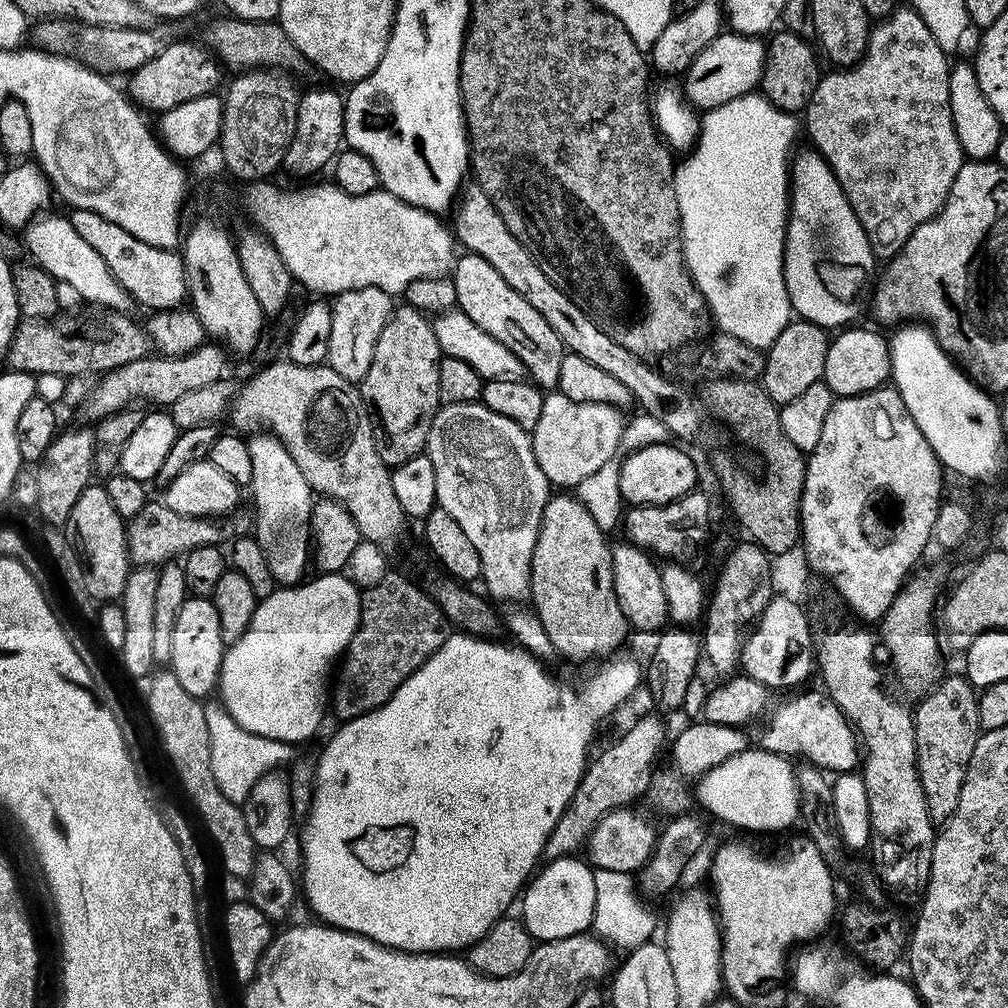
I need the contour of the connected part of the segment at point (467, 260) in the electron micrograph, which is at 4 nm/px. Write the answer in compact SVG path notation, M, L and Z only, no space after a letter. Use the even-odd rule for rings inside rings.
M464 254L464 257L455 261L454 267L450 273L450 279L454 290L456 291L456 302L459 311L464 312L470 322L482 326L490 338L498 338L506 350L510 350L522 362L525 373L530 377L531 383L539 386L541 389L555 389L560 383L560 371L562 370L562 358L566 354L563 342L550 330L550 322L518 294L518 290L511 288L486 262L486 258Z

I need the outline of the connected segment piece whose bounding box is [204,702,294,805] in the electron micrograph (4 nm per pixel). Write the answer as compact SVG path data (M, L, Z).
M213 702L205 707L206 730L210 734L210 762L214 766L214 778L226 794L238 805L243 805L258 781L268 772L279 769L288 759L293 759L293 745L284 744L274 738L266 738L238 726L234 718L219 703Z

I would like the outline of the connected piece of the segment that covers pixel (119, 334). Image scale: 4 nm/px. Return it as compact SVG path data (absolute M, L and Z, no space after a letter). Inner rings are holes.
M95 309L88 312L64 312L49 318L26 318L17 324L11 346L8 347L7 365L11 371L39 375L52 373L65 378L80 374L103 374L132 361L143 360L149 353L150 341L145 327L132 320L125 312L112 309Z

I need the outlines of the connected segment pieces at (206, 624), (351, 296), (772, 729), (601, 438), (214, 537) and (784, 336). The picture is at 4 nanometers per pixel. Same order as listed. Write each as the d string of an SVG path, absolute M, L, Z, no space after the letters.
M189 595L178 610L178 622L174 622L174 650L170 670L182 690L197 698L205 698L217 691L220 682L220 667L226 642L218 622L218 610L214 610L211 599Z
M359 288L342 292L331 301L333 326L331 327L327 365L342 378L360 382L374 358L375 346L379 334L386 326L389 316L394 311L393 297L377 288Z
M822 690L804 692L780 703L773 710L772 721L761 734L758 744L766 751L777 752L787 758L800 754L813 766L826 772L832 770L834 774L855 771L862 756L855 729L838 710L837 704Z
M610 404L595 405L596 420L548 420L542 418L538 421L534 429L534 458L537 459L538 466L542 468L549 483L552 486L561 484L561 489L572 490L582 483L584 478L590 477L596 470L599 470L606 462L617 455L620 448L620 439L626 423L626 416L623 416L619 407Z
M146 502L126 524L128 530L128 551L130 560L136 566L160 566L173 558L183 557L184 553L198 546L219 545L224 532L217 521L212 518L183 516L163 502Z
M793 319L766 349L762 377L762 387L766 395L776 405L783 406L794 402L794 398L798 398L798 394L805 392L808 387L821 383L829 343L830 336L825 329L819 328L817 324L811 324L808 320Z

